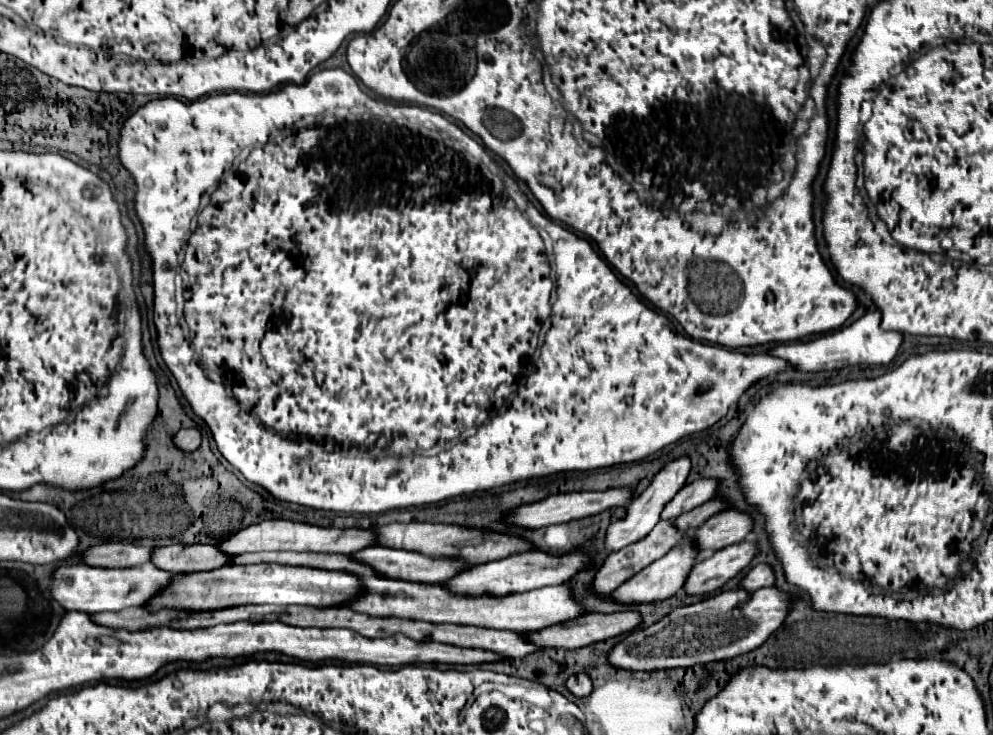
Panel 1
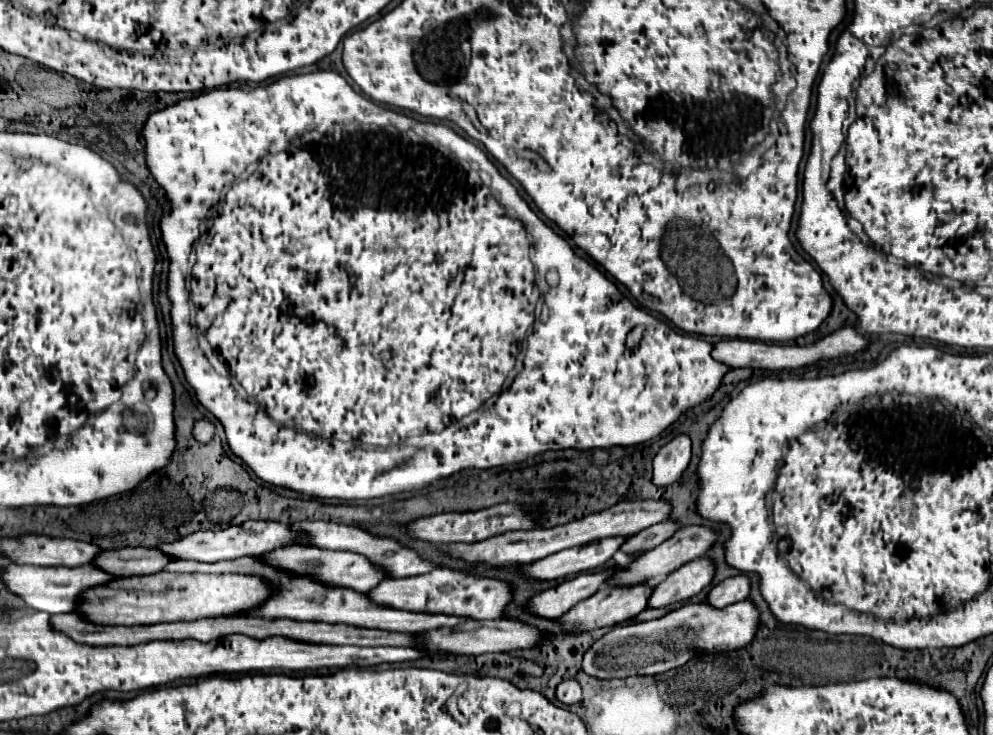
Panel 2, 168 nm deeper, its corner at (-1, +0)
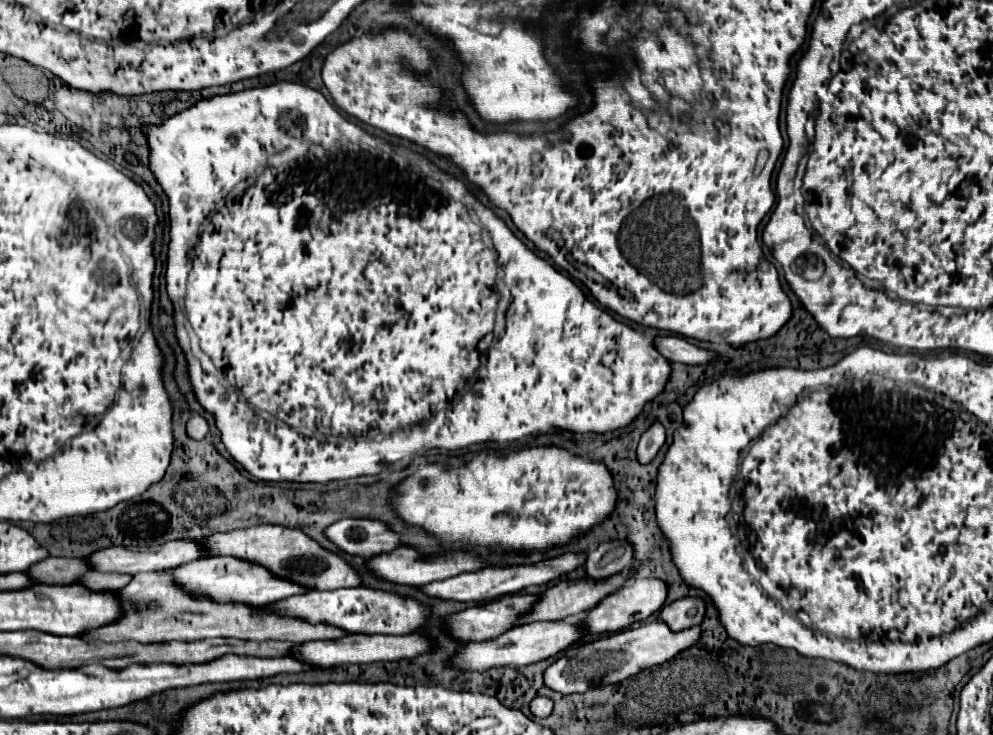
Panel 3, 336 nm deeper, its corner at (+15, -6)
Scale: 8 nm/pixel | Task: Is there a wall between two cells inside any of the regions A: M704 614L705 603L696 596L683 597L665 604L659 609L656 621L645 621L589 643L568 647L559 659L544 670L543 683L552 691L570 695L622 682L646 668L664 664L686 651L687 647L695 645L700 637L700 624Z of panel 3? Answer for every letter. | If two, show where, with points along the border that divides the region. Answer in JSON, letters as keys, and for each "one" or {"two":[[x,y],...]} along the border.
{"A":{"two":[[658,620],[661,620],[674,631],[690,628],[693,625],[699,626]]}}

